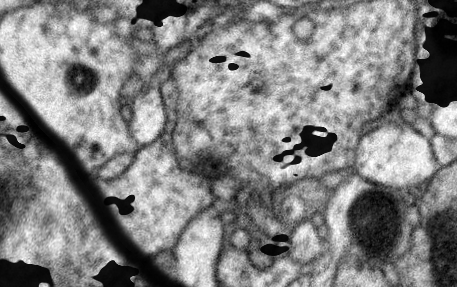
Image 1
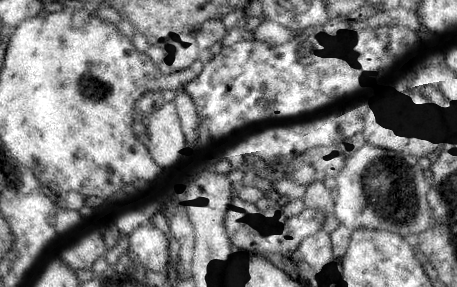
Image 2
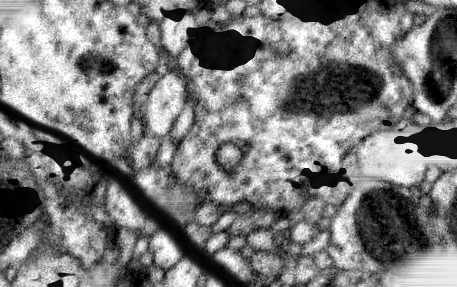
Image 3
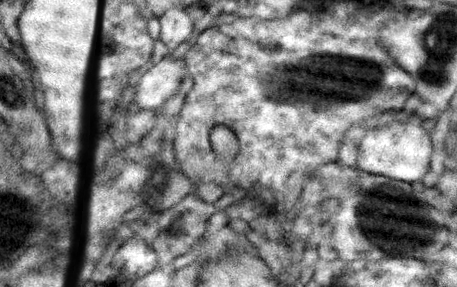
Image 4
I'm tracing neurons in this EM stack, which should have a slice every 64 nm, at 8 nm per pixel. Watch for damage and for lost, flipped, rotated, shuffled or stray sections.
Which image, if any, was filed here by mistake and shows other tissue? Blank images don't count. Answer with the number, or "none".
none

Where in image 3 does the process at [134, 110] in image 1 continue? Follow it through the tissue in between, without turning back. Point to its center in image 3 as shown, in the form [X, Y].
[168, 96]

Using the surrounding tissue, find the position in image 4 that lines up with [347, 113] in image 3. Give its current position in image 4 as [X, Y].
[346, 100]

